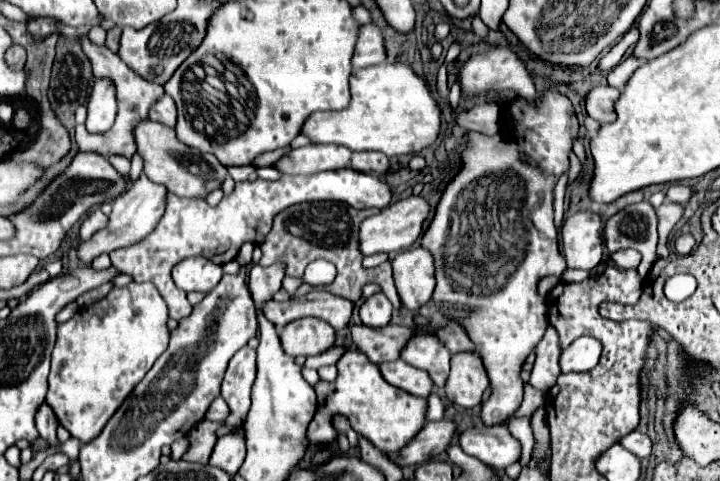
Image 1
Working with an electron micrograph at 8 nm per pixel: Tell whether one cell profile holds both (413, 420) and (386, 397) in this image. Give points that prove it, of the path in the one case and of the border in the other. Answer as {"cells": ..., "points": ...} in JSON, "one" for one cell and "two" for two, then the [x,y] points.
{"cells":"one","points":[[394,415]]}

